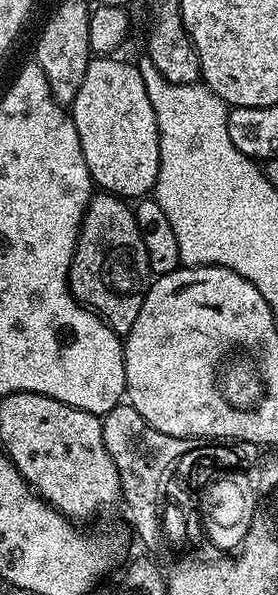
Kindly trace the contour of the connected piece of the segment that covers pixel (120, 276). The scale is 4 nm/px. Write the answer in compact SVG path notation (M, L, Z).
M93 194L92 200L84 208L84 220L80 222L74 257L68 270L68 288L72 290L73 297L79 301L80 306L89 307L96 312L110 330L124 337L138 318L152 278L153 273L146 257L146 245L142 245L142 233L136 224L135 210L119 195Z

